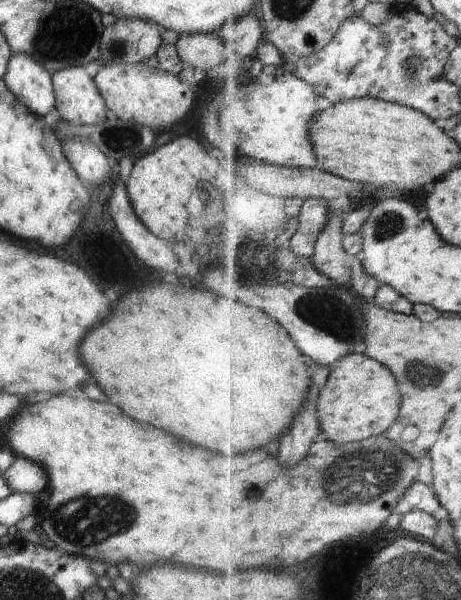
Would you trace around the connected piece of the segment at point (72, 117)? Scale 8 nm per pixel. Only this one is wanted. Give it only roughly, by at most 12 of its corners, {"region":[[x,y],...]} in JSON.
{"region":[[85,67],[52,74],[55,108],[74,125],[109,116]]}

